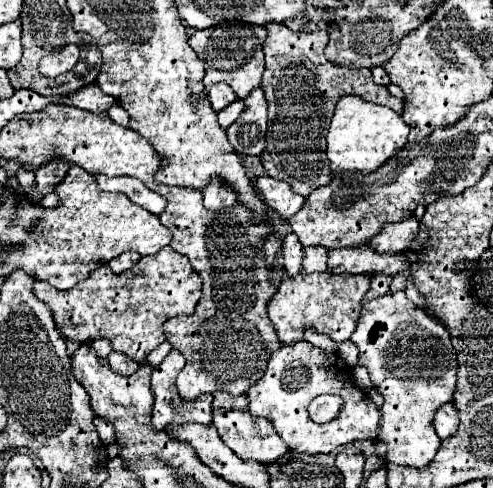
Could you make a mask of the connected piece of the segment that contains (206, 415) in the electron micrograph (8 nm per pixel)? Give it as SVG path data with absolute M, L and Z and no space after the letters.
M178 350L170 353L160 366L152 370L152 390L156 396L152 410L152 424L164 428L166 424L210 424L212 422L212 394L202 394L193 401L184 402L176 390L176 374L186 363Z

